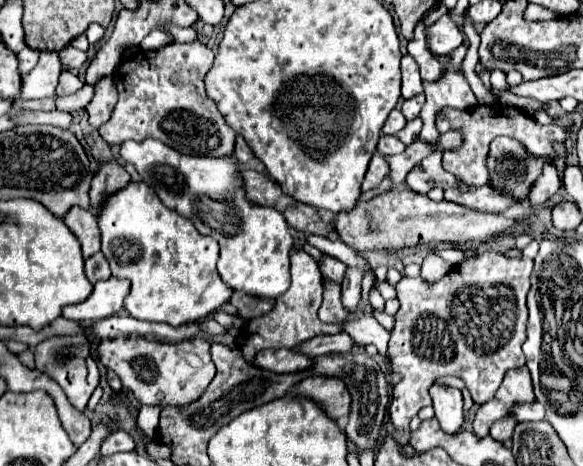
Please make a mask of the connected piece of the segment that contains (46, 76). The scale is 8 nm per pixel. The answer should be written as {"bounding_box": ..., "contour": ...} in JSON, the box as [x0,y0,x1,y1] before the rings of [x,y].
{"bounding_box":[18,51,60,99],"contour":[[[42,51],[38,65],[28,75],[22,77],[22,93],[18,95],[18,99],[52,97],[58,85],[58,75],[60,75],[58,53]]]}

